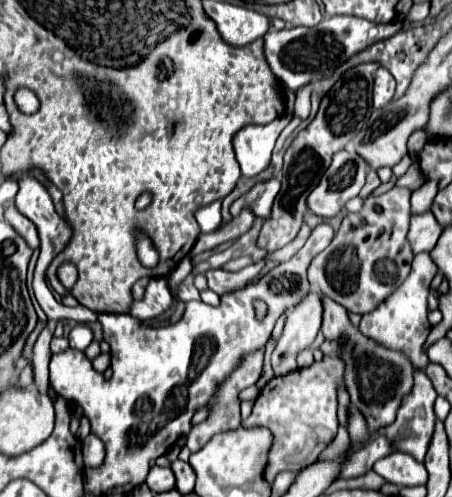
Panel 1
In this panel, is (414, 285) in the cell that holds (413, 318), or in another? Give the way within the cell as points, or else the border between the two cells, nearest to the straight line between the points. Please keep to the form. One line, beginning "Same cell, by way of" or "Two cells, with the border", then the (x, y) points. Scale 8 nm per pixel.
Same cell, by way of (408, 302)

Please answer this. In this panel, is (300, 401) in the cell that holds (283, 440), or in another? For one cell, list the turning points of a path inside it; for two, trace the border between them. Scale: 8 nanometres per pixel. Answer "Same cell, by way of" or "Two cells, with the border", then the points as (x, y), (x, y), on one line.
Same cell, by way of (296, 425)

